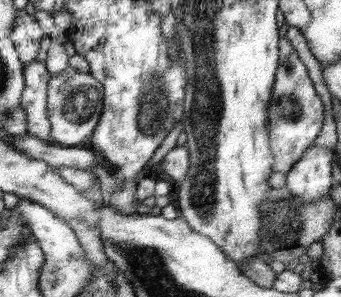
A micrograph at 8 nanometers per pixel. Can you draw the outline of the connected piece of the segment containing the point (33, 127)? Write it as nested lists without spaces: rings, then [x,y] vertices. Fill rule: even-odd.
[[[35,59],[23,65],[23,74],[26,88],[23,89],[20,108],[26,113],[27,132],[43,141],[54,142],[47,113],[50,71],[46,69],[46,63]]]

